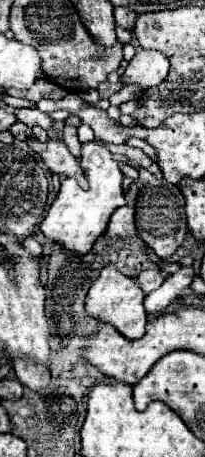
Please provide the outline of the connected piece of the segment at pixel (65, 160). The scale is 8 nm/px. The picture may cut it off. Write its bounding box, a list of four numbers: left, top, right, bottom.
[26,138,88,190]

